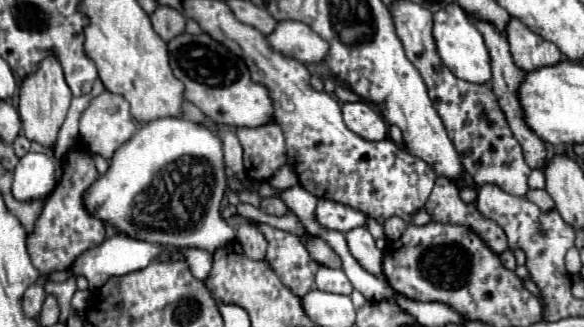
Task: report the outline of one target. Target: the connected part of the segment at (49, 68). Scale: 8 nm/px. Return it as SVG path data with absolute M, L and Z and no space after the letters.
M45 58L41 62L41 68L33 76L27 76L21 84L19 116L23 122L23 134L29 140L39 142L41 146L53 148L55 140L57 140L57 132L67 116L71 98L73 98L73 94L69 92L69 86L65 84L61 64L57 64L57 58Z

